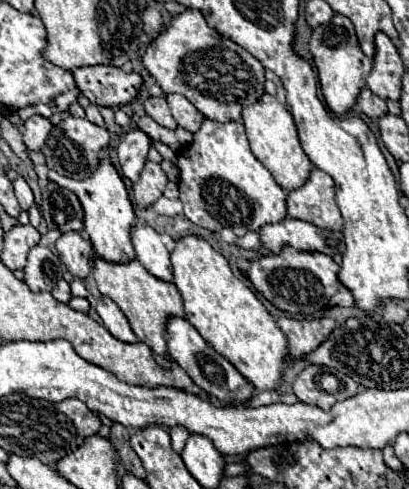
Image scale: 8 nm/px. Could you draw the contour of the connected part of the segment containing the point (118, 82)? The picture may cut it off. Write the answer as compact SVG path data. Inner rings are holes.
M106 65L78 67L72 75L82 95L86 95L90 103L102 107L122 107L130 103L142 85L138 73L124 73L118 67Z

